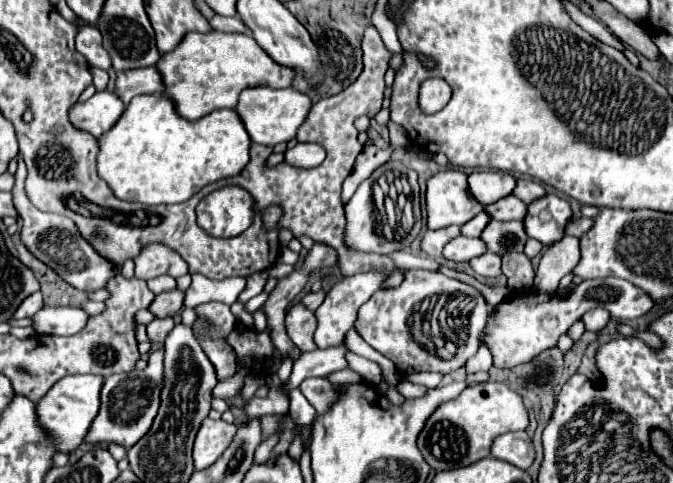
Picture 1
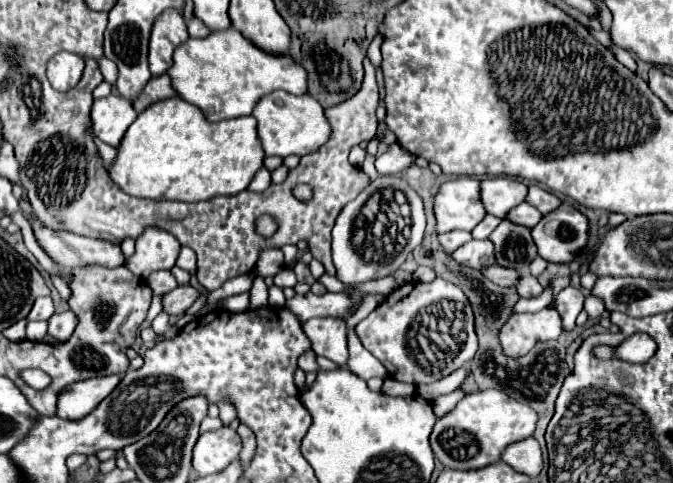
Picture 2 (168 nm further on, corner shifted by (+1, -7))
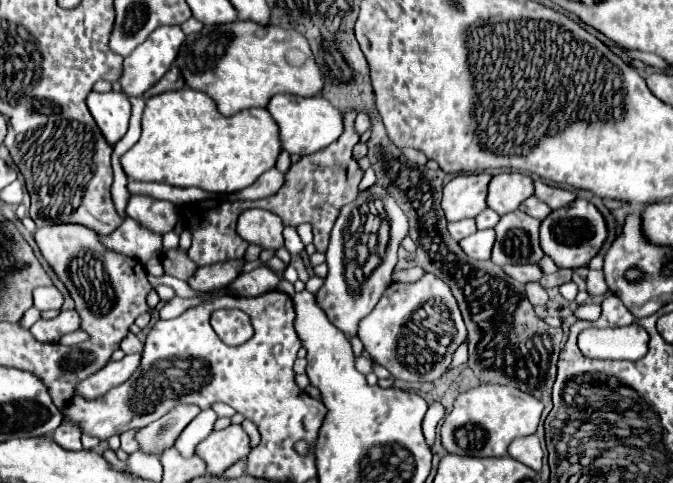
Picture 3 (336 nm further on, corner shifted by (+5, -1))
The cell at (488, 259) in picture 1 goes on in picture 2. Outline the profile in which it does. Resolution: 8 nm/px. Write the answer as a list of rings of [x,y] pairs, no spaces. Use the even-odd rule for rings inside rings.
[[[498,264],[488,266],[488,270],[484,270],[484,276],[492,282],[496,282],[498,286],[514,286],[520,280],[520,272],[512,270],[512,268],[502,268]]]

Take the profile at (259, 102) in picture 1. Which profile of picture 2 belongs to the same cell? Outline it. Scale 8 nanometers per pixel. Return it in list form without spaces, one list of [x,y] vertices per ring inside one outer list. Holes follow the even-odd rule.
[[[282,90],[272,92],[264,98],[260,98],[252,116],[258,120],[260,140],[262,140],[266,156],[272,156],[272,154],[280,156],[280,158],[286,158],[290,154],[306,156],[306,154],[320,150],[330,140],[330,134],[332,134],[332,126],[330,126],[328,118],[324,116],[324,108],[320,106],[320,102],[316,102],[308,94],[292,96]]]

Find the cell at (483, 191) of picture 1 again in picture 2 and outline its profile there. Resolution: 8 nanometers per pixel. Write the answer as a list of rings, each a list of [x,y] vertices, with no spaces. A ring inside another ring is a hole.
[[[486,178],[482,180],[482,202],[486,212],[504,218],[512,208],[526,200],[528,186],[512,178]]]

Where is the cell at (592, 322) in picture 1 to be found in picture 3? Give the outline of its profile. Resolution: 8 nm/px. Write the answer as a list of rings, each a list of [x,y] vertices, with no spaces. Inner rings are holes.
[[[590,270],[586,278],[586,292],[590,296],[604,296],[608,292],[608,286],[604,284],[604,274],[600,270]]]

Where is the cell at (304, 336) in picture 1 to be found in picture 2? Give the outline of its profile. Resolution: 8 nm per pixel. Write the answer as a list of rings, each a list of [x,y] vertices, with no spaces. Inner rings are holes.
[[[304,352],[300,358],[298,358],[298,366],[300,370],[304,372],[318,372],[318,364],[314,360],[314,352]]]

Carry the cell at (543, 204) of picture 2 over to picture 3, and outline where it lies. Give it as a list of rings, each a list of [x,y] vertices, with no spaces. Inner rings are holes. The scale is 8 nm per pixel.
[[[540,180],[534,182],[534,194],[538,200],[544,200],[544,204],[548,204],[552,210],[556,208],[562,208],[566,204],[570,204],[576,196],[568,190],[562,190],[562,188],[554,188],[554,186],[548,186]]]

